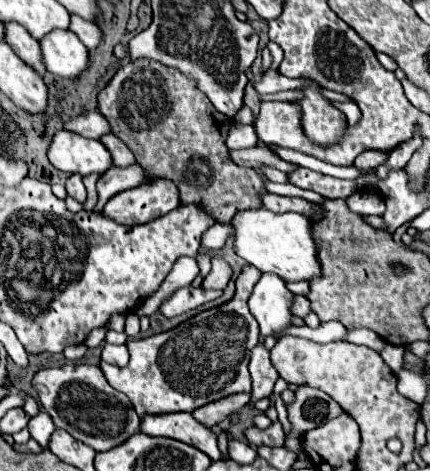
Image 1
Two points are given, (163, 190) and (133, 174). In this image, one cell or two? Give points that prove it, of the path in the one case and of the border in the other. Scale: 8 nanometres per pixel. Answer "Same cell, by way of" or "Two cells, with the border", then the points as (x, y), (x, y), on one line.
Two cells, with the border (102, 214), (106, 203), (112, 197), (117, 196), (122, 191), (135, 189), (138, 185), (143, 184), (144, 181)

